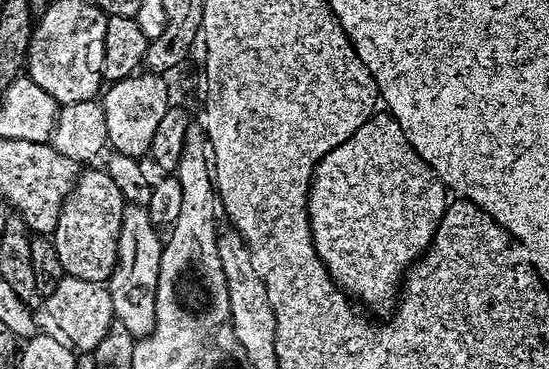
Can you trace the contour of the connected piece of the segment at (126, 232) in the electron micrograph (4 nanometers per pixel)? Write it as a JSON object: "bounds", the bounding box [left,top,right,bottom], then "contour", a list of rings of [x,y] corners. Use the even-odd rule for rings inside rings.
{"bounds":[106,204,165,339],"contour":[[[133,204],[124,208],[119,242],[115,248],[115,270],[106,286],[113,299],[115,320],[125,323],[125,327],[137,339],[148,337],[155,326],[155,292],[165,244],[164,238],[159,238],[159,233],[160,230],[150,221],[146,208]]]}

